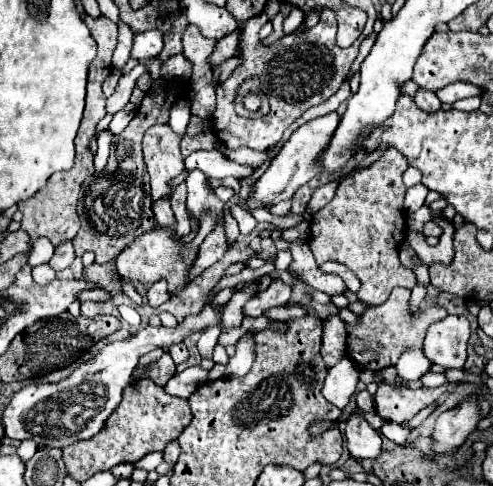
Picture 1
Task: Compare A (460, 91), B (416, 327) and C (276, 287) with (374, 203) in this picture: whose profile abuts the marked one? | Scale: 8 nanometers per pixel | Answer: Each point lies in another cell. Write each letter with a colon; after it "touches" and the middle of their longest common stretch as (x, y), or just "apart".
A: apart
B: touches (389, 295)
C: apart

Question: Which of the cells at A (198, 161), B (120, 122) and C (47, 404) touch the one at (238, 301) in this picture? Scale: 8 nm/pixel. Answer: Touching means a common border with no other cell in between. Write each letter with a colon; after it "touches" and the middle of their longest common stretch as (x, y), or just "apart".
A: apart
B: apart
C: touches (222, 314)

